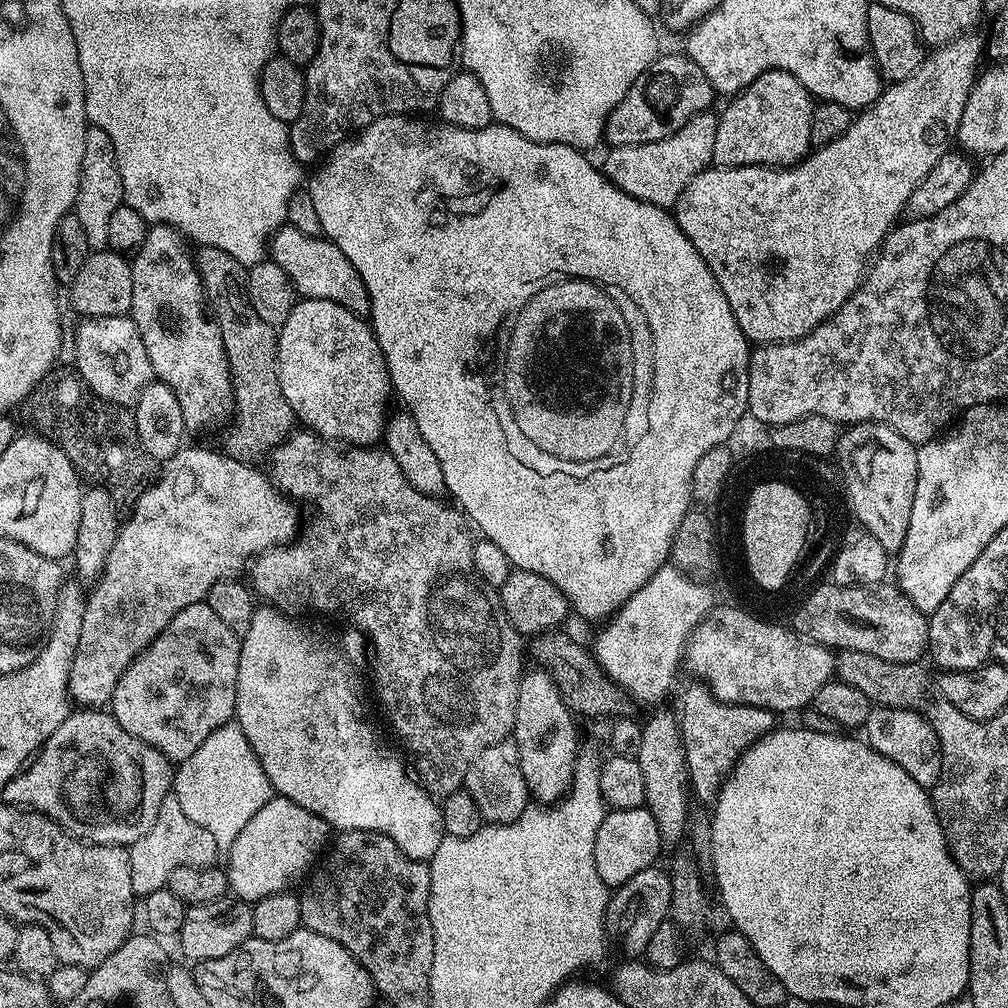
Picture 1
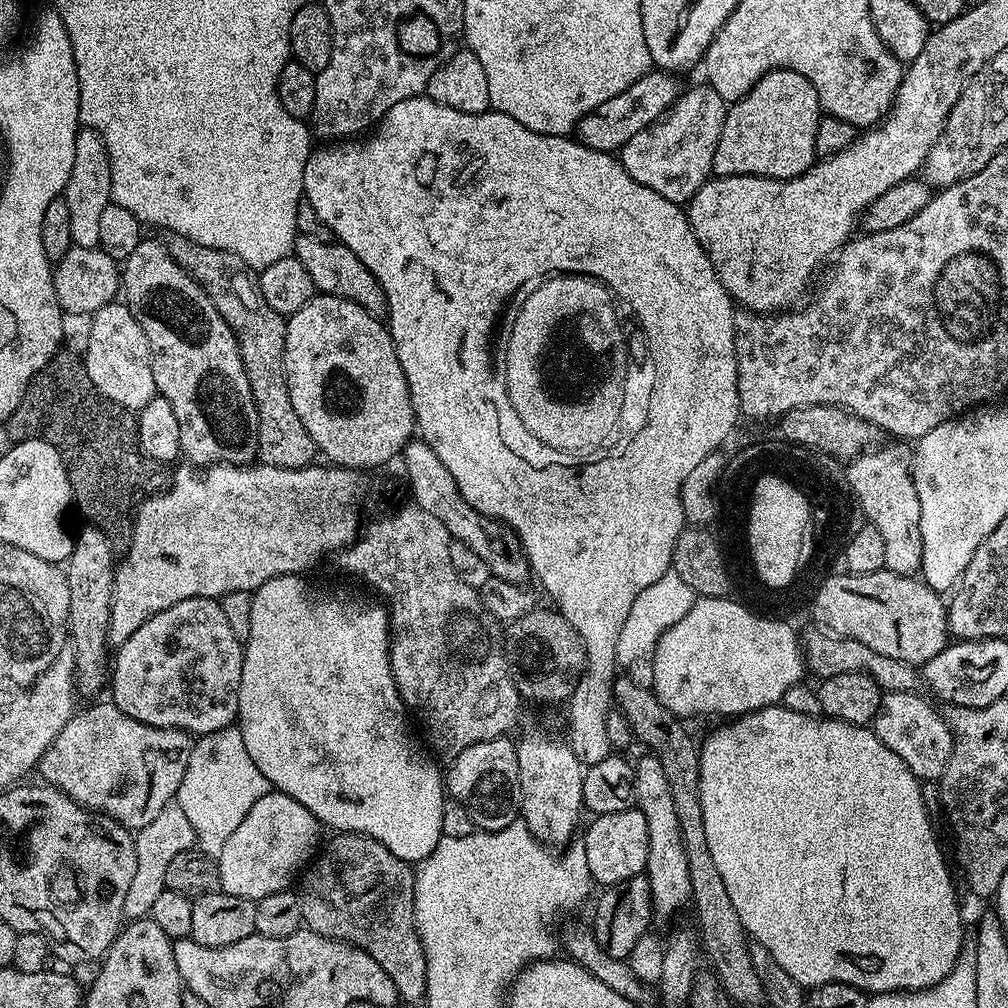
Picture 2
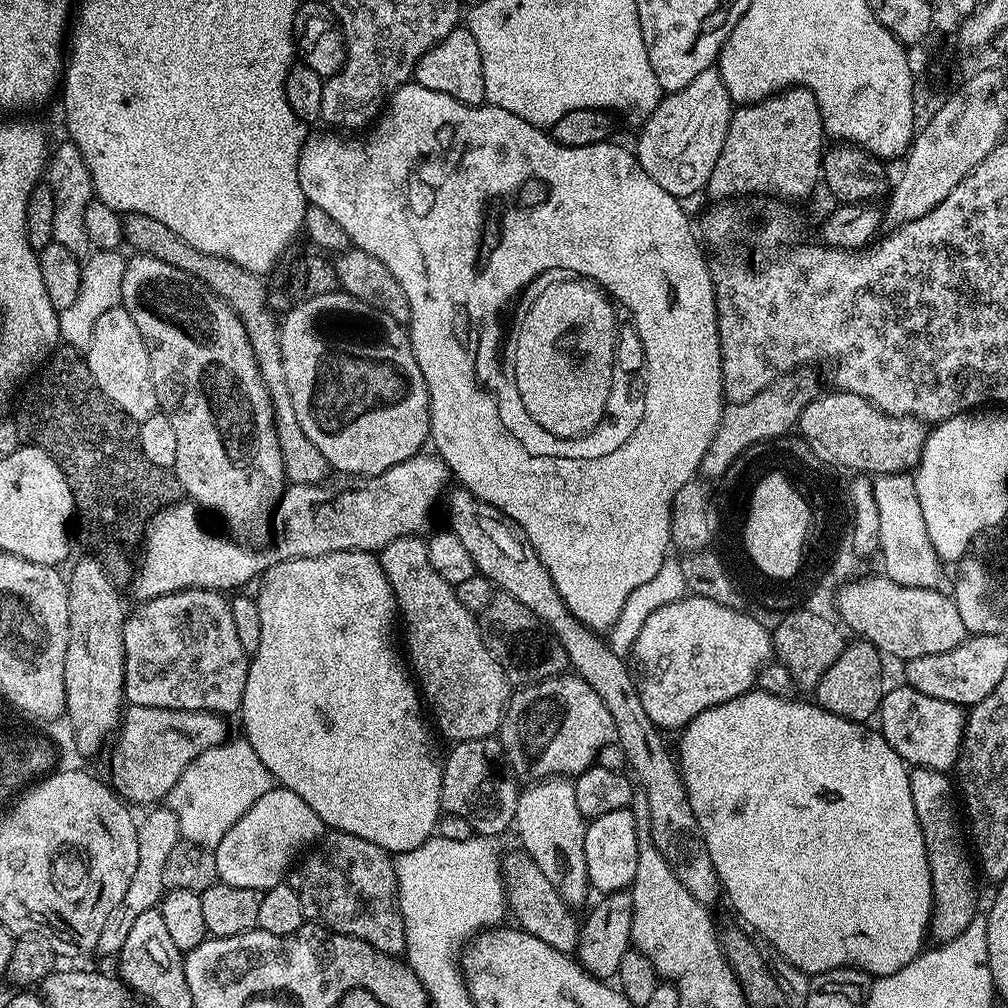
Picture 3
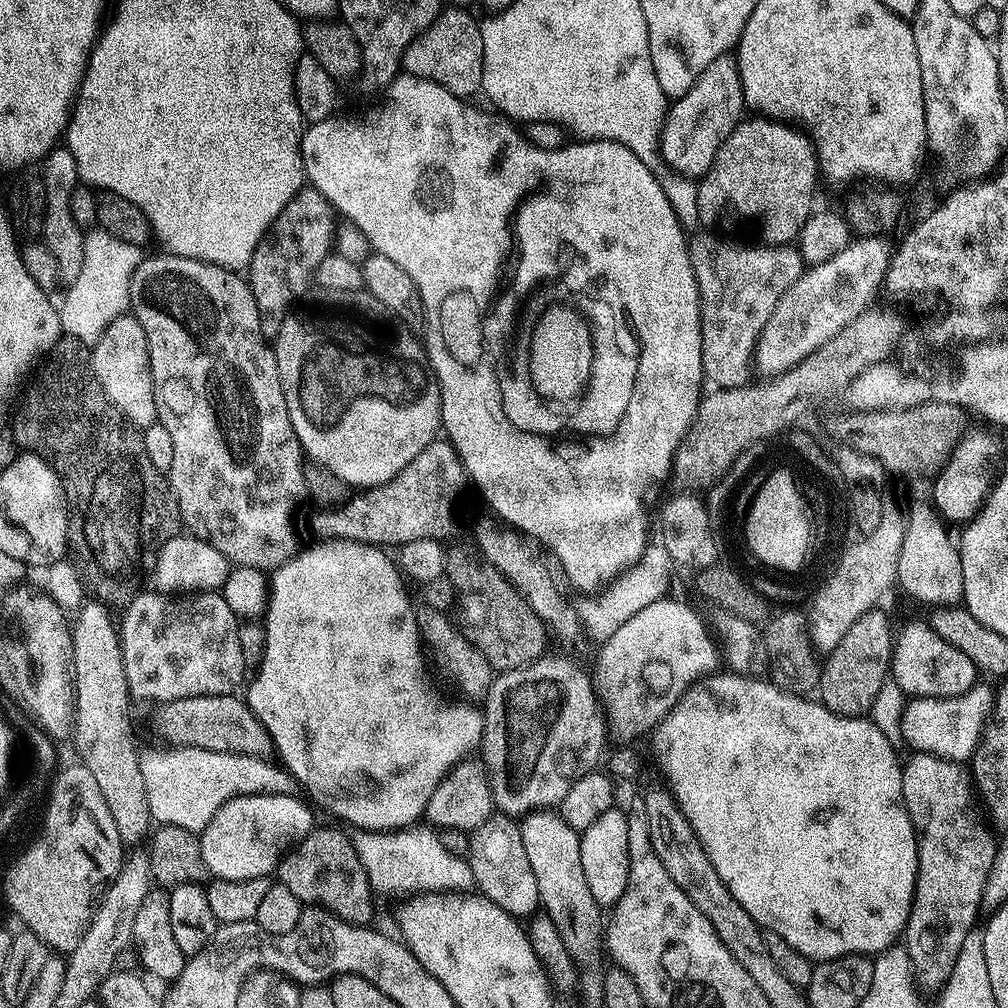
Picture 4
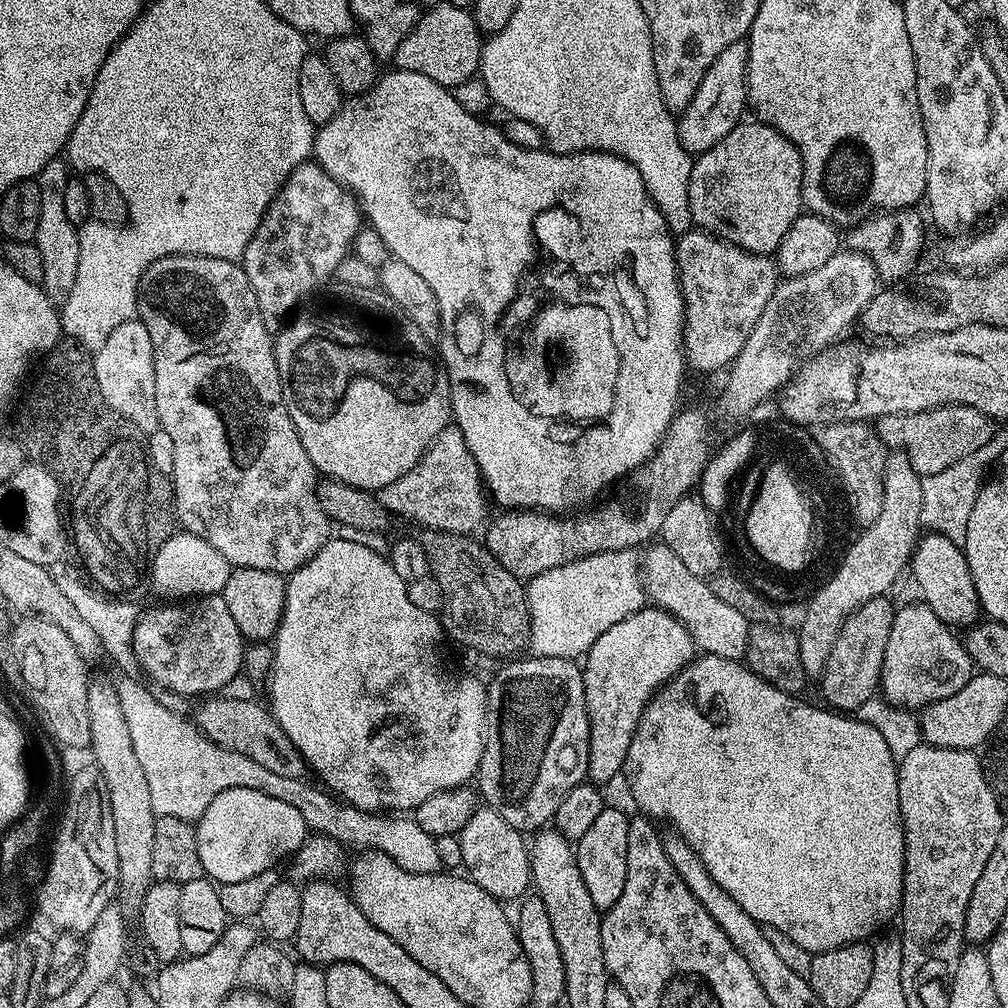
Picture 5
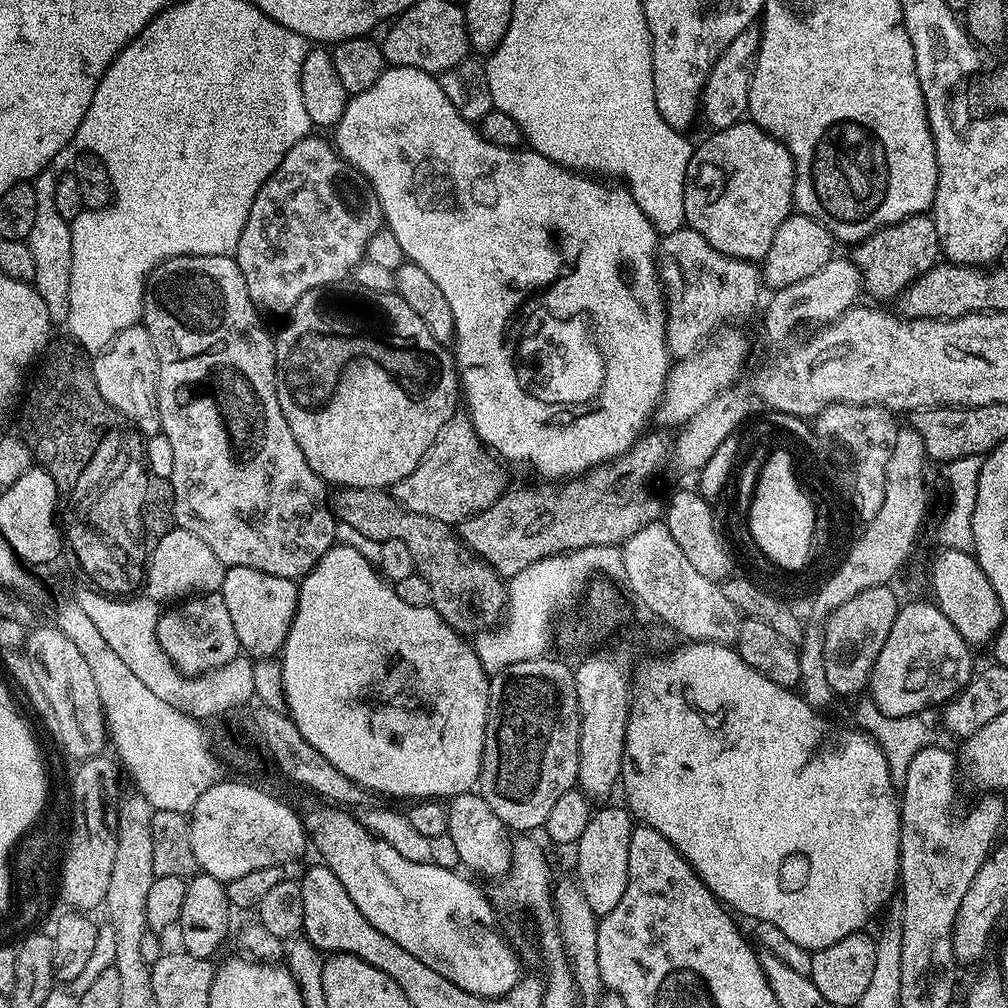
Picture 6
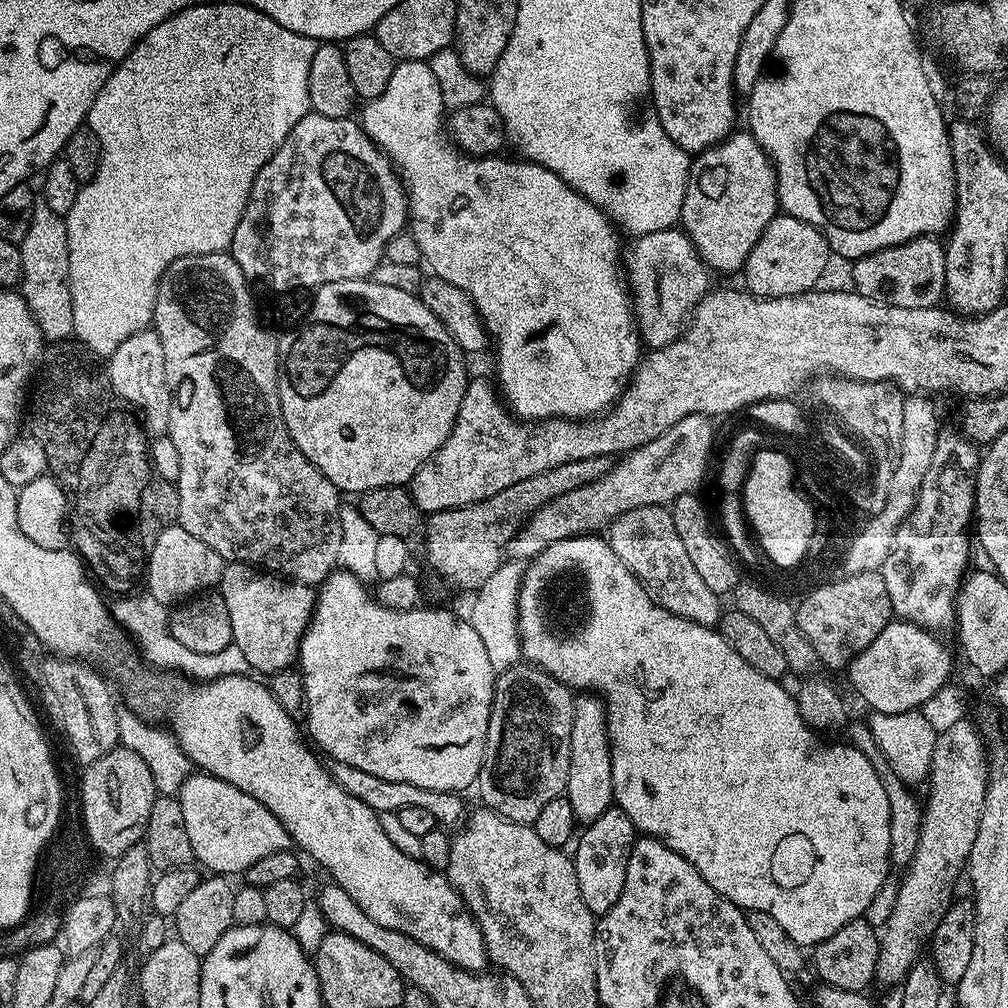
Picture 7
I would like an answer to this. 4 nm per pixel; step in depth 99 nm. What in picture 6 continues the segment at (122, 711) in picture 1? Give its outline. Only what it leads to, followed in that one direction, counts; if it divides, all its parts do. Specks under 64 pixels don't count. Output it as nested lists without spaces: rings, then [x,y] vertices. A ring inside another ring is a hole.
[[[219,592],[189,598],[161,611],[157,636],[162,650],[185,674],[214,670],[215,667],[226,664],[242,652],[238,634],[234,634],[230,610],[226,610],[226,602]]]

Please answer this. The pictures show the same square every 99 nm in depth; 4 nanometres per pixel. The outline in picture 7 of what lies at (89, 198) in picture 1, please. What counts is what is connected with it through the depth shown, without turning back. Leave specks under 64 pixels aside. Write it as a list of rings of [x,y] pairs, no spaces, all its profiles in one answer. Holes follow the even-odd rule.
[[[38,202],[30,218],[30,230],[26,230],[26,238],[18,245],[22,258],[18,291],[48,342],[67,341],[74,333],[74,306],[68,285],[68,231],[64,222],[65,217]]]

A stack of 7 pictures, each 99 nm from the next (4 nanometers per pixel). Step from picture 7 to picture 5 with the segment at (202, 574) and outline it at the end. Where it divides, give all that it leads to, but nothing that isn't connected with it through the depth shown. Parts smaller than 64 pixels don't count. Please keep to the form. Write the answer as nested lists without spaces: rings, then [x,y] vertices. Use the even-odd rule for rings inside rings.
[[[176,530],[169,540],[162,542],[158,554],[152,557],[150,580],[152,576],[153,590],[164,596],[160,598],[168,602],[184,602],[189,598],[221,595],[232,569],[228,560],[222,558],[222,554],[218,554],[210,542],[189,532]]]

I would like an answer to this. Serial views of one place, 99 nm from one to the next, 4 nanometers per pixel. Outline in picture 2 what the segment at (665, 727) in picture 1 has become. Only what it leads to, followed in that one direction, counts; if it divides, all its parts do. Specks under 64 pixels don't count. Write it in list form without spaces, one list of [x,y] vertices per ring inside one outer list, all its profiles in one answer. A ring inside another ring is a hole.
[[[644,754],[640,761],[635,761],[634,794],[636,807],[646,817],[646,826],[650,830],[650,854],[646,875],[652,906],[657,917],[672,916],[683,904],[689,903],[690,874],[686,862],[686,850],[682,846],[682,834],[678,826],[678,810],[674,810],[674,798],[670,794],[670,782],[666,782],[666,773],[657,756]]]

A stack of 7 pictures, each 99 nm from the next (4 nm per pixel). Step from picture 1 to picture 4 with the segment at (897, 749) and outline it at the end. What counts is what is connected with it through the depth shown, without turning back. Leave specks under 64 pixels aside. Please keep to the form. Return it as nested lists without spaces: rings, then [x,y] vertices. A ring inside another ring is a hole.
[[[977,682],[970,690],[966,690],[957,696],[918,696],[909,699],[905,703],[901,714],[901,741],[912,747],[913,753],[925,752],[931,756],[937,756],[943,760],[955,760],[968,762],[972,759],[972,751],[978,746],[980,736],[984,732],[984,726],[988,723],[994,707],[993,685]]]

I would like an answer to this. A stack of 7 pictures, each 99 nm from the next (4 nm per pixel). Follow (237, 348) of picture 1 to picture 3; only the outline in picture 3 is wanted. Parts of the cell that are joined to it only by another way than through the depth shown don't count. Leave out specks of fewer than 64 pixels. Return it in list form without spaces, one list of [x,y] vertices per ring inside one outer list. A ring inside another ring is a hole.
[[[129,212],[124,216],[124,244],[127,247],[132,247],[131,251],[133,253],[149,256],[150,258],[158,258],[162,262],[166,262],[170,266],[190,274],[195,280],[200,280],[203,284],[207,285],[216,296],[221,296],[236,311],[238,318],[246,326],[246,334],[250,338],[250,346],[254,350],[254,358],[258,362],[258,370],[262,374],[262,382],[270,394],[272,413],[274,414],[276,433],[278,434],[278,446],[282,450],[282,466],[284,467],[287,483],[325,483],[329,479],[327,476],[328,472],[330,473],[330,465],[326,454],[322,454],[322,450],[318,450],[318,446],[314,446],[314,442],[310,442],[310,438],[306,438],[306,430],[302,430],[302,426],[298,423],[298,413],[294,411],[294,398],[290,398],[290,386],[286,386],[286,366],[282,366],[280,320],[278,316],[272,313],[272,308],[268,305],[268,288],[260,281],[263,279],[257,273],[246,270],[226,258],[218,258],[214,254],[206,254],[202,250],[196,249],[195,246],[190,246],[190,242],[186,242],[186,238],[181,238],[179,234],[174,234],[174,230],[170,230],[170,226],[166,226],[166,222],[158,222],[158,218],[150,218],[150,214]]]

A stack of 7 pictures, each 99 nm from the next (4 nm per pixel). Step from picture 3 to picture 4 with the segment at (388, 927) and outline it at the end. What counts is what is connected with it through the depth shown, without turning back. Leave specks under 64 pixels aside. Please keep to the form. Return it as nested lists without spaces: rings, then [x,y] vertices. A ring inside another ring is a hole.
[[[313,827],[295,848],[285,852],[275,875],[278,883],[294,893],[301,905],[324,908],[348,924],[368,926],[376,912],[372,905],[374,889],[368,871],[362,866],[362,858],[358,858],[358,850],[352,845],[351,835],[340,828]]]

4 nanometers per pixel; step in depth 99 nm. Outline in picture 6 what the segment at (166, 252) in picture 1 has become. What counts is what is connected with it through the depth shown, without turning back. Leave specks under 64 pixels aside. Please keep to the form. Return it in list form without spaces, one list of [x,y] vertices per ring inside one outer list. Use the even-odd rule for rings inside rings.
[[[171,256],[163,264],[159,264],[144,281],[142,323],[144,329],[151,334],[154,350],[158,354],[160,431],[166,438],[170,438],[170,447],[174,450],[174,474],[171,482],[175,527],[185,528],[190,534],[202,538],[202,542],[206,542],[206,546],[210,546],[210,550],[214,550],[214,554],[218,554],[220,561],[227,567],[250,566],[278,578],[299,581],[307,576],[308,571],[337,543],[338,521],[332,515],[329,485],[324,483],[321,476],[314,474],[314,470],[310,470],[310,462],[306,462],[294,434],[290,434],[286,414],[282,414],[276,389],[274,336],[260,325],[259,315],[261,316],[261,313],[246,290],[246,278],[242,278],[242,270],[238,270],[232,256]]]

